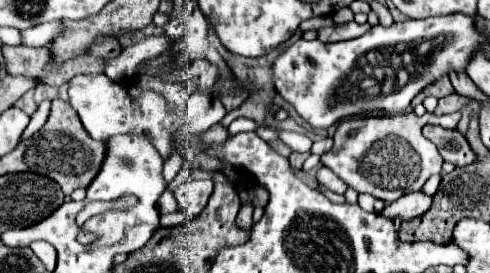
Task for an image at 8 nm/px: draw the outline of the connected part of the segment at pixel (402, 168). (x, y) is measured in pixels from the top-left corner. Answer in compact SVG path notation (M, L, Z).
M414 111L400 115L376 115L360 119L342 119L334 133L334 147L320 157L322 165L332 169L348 187L354 187L358 193L368 193L392 203L398 197L420 191L430 175L440 173L442 157L438 149L422 135L426 123L456 129L460 113L448 115L430 115L424 113L418 117Z

